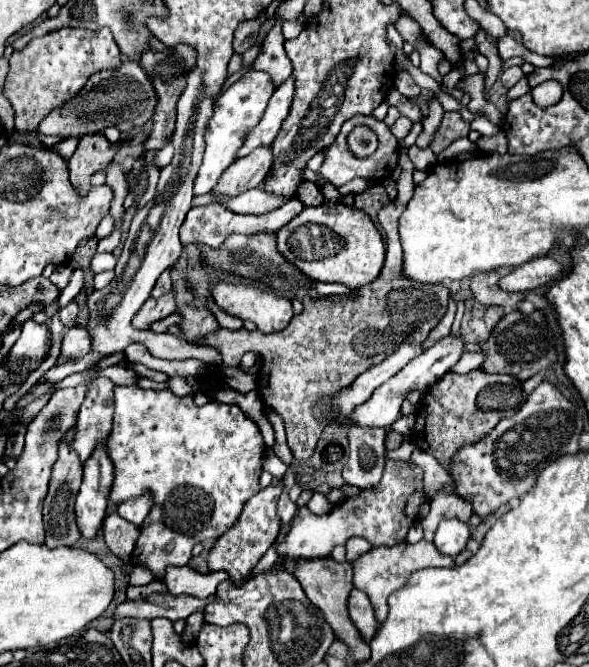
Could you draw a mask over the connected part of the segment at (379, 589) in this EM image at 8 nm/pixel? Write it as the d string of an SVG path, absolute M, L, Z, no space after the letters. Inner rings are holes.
M419 541L415 545L409 543L399 543L393 547L375 547L369 553L361 555L357 561L353 561L353 583L359 591L365 591L375 607L375 615L379 621L385 621L385 617L389 615L389 605L387 599L391 597L391 593L395 593L397 589L405 587L405 583L409 581L411 573L419 571L419 569L427 569L427 567L453 567L455 561L451 555L439 553L437 547L433 543L427 541Z

